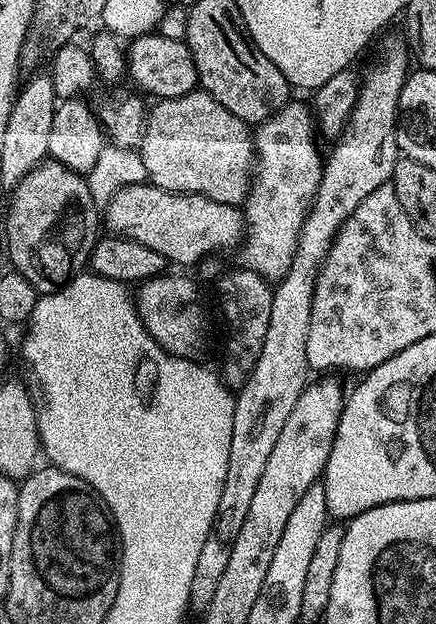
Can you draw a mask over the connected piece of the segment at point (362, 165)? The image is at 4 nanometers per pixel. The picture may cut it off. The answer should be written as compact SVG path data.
M400 50L389 51L367 75L362 75L359 95L347 122L347 129L334 143L336 146L331 155L326 155L323 179L319 181L319 191L315 193L315 201L311 204L307 219L303 221L303 231L299 233L291 269L285 277L278 279L271 295L261 356L257 356L253 372L242 383L238 391L240 394L235 398L229 464L221 496L217 500L215 518L207 529L201 556L197 556L197 568L193 568L189 595L192 607L206 608L211 605L213 592L221 576L225 576L225 568L229 568L229 556L233 552L237 532L241 532L241 524L245 524L245 516L249 516L249 504L253 504L253 492L257 492L261 472L265 472L265 460L269 460L269 452L273 452L281 436L281 428L285 428L289 412L308 386L309 367L305 340L313 308L315 278L327 258L335 233L343 227L344 220L357 208L357 204L361 204L361 200L369 196L369 192L377 192L381 184L391 181L395 163L401 157L395 139L395 127L401 88L409 73L409 58Z

